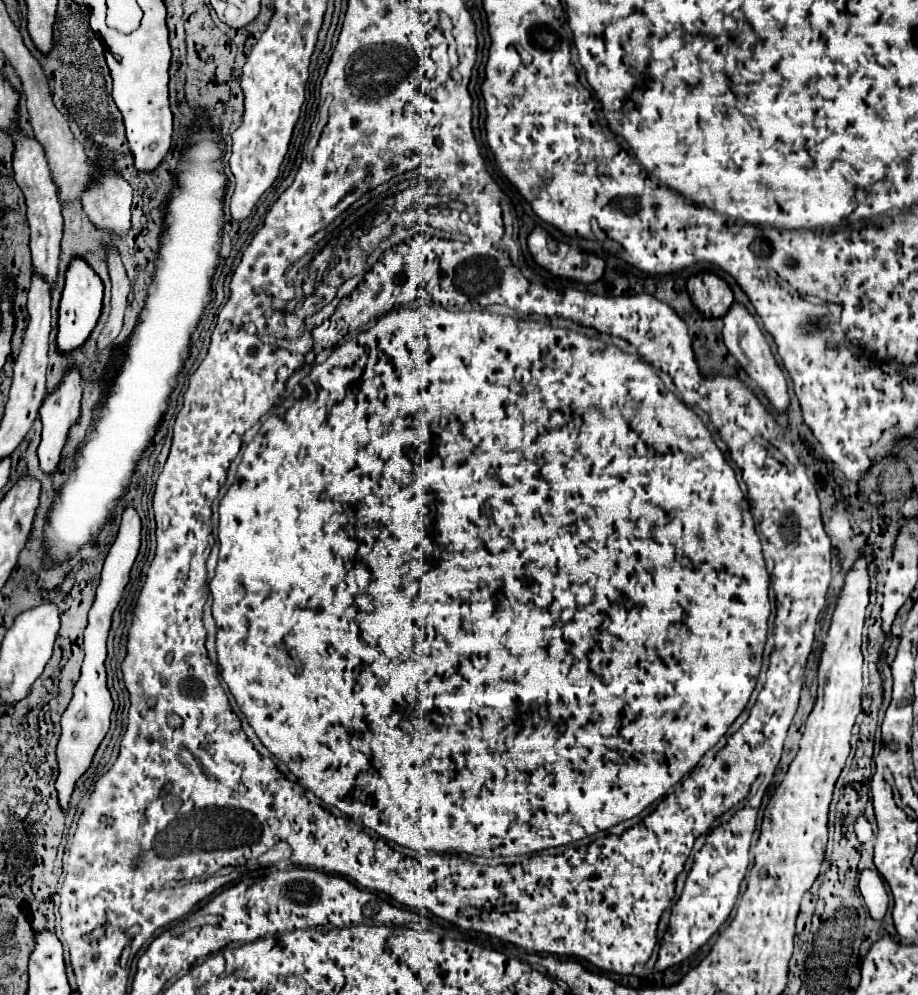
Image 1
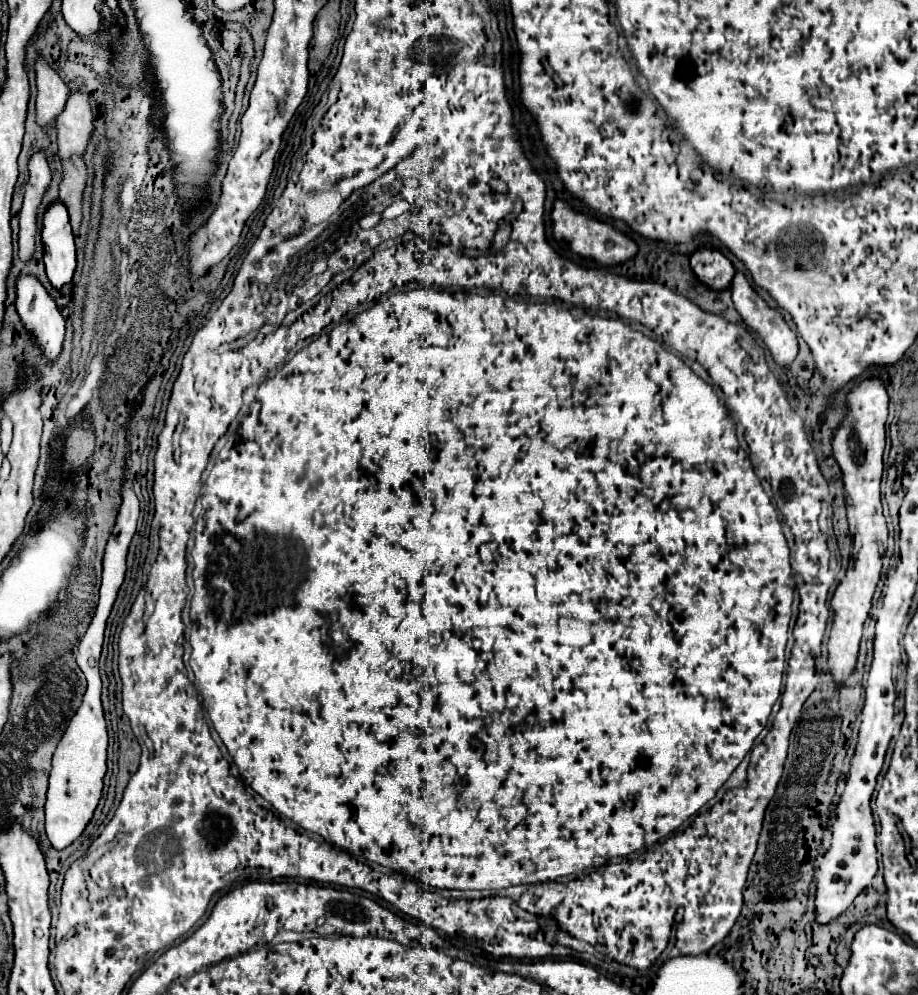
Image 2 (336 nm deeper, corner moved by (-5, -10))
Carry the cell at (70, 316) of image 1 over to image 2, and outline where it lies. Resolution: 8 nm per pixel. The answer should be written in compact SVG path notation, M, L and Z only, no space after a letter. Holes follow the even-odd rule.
M51 202L45 210L41 222L41 238L47 278L55 288L63 288L73 278L77 258L69 214L61 202Z

